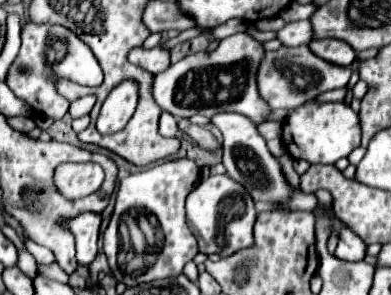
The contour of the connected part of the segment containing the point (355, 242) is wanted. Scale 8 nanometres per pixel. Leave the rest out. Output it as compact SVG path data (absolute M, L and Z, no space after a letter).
M319 207L313 209L313 215L315 215L315 219L317 217L327 217L331 221L331 231L339 233L339 243L337 243L337 249L335 249L335 257L345 259L345 261L361 261L365 257L363 239L357 233L353 233L343 221L339 221L337 217L331 217L327 211L323 211Z

